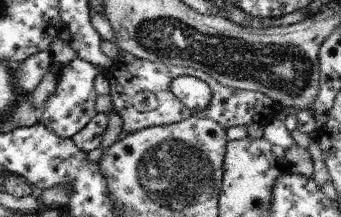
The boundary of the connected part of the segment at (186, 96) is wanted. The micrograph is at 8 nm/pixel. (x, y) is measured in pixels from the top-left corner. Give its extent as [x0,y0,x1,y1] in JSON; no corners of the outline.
[170,76,212,115]

